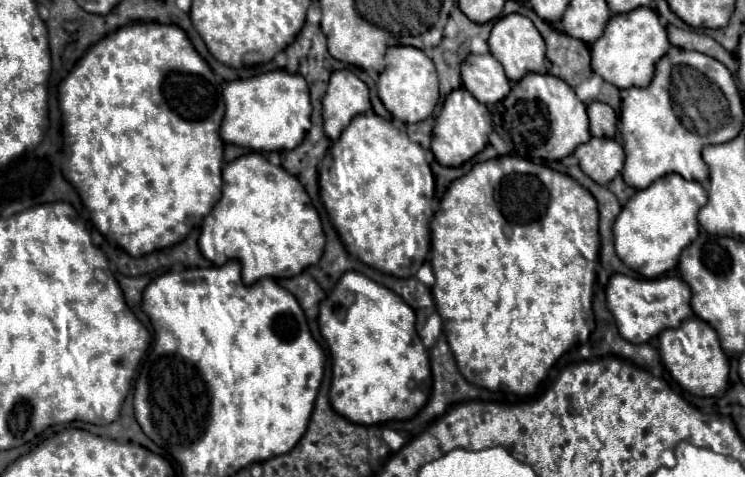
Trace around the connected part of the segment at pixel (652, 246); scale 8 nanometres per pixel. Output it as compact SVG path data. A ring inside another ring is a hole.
M671 173L647 189L637 191L623 207L613 225L615 251L619 259L643 277L657 277L673 269L687 243L699 235L697 213L707 203L707 193L697 181L685 181L681 175Z

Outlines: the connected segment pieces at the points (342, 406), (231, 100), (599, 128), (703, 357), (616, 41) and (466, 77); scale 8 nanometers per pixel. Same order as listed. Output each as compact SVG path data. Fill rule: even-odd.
M347 271L327 299L319 305L321 335L327 339L332 359L331 405L353 423L379 425L393 419L411 419L431 393L429 355L415 331L413 309L393 291L377 285L357 271Z
M267 71L259 77L237 79L225 85L225 119L221 123L221 137L227 143L249 147L255 151L281 151L295 149L305 131L311 127L311 103L309 87L301 75L291 75L287 71Z
M593 101L587 105L589 115L589 129L593 137L613 137L617 127L617 115L615 111L601 101Z
M689 317L677 329L665 329L659 335L659 353L671 377L689 393L699 397L723 397L729 381L729 361L719 345L715 329L699 317Z
M637 7L627 15L613 15L609 19L603 35L591 45L591 67L599 77L619 89L647 87L655 63L669 51L669 47L671 43L659 15L651 7Z
M469 55L461 63L463 87L479 99L479 103L497 103L507 97L511 83L501 63L491 55Z

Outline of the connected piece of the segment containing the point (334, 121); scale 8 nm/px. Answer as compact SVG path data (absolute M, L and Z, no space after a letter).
M349 69L331 73L329 87L323 97L323 121L325 133L331 141L337 141L341 131L351 123L355 115L371 109L367 85Z

